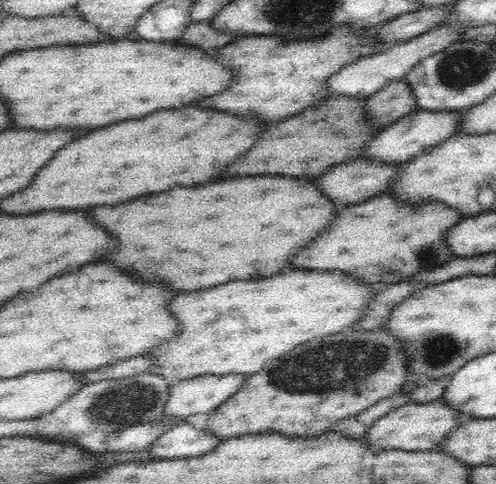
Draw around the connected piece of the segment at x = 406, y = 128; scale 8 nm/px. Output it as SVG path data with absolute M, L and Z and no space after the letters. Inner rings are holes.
M424 111L410 113L404 118L384 127L370 140L362 152L360 159L386 161L394 164L404 164L420 156L424 150L440 146L448 138L458 135L460 128L460 114L455 111Z

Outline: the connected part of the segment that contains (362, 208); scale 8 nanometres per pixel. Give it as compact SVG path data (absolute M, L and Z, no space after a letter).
M380 194L362 203L348 205L328 232L322 232L308 248L302 248L296 258L292 258L292 268L340 270L364 283L393 285L418 272L436 270L458 257L448 249L444 234L466 217L468 215L464 216L440 201L420 201L412 205L398 197Z

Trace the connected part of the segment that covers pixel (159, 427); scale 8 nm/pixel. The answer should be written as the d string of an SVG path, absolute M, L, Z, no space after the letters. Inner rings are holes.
M163 415L157 421L125 427L110 433L106 440L108 452L148 452L148 448L160 439L168 430L186 423L186 417Z

